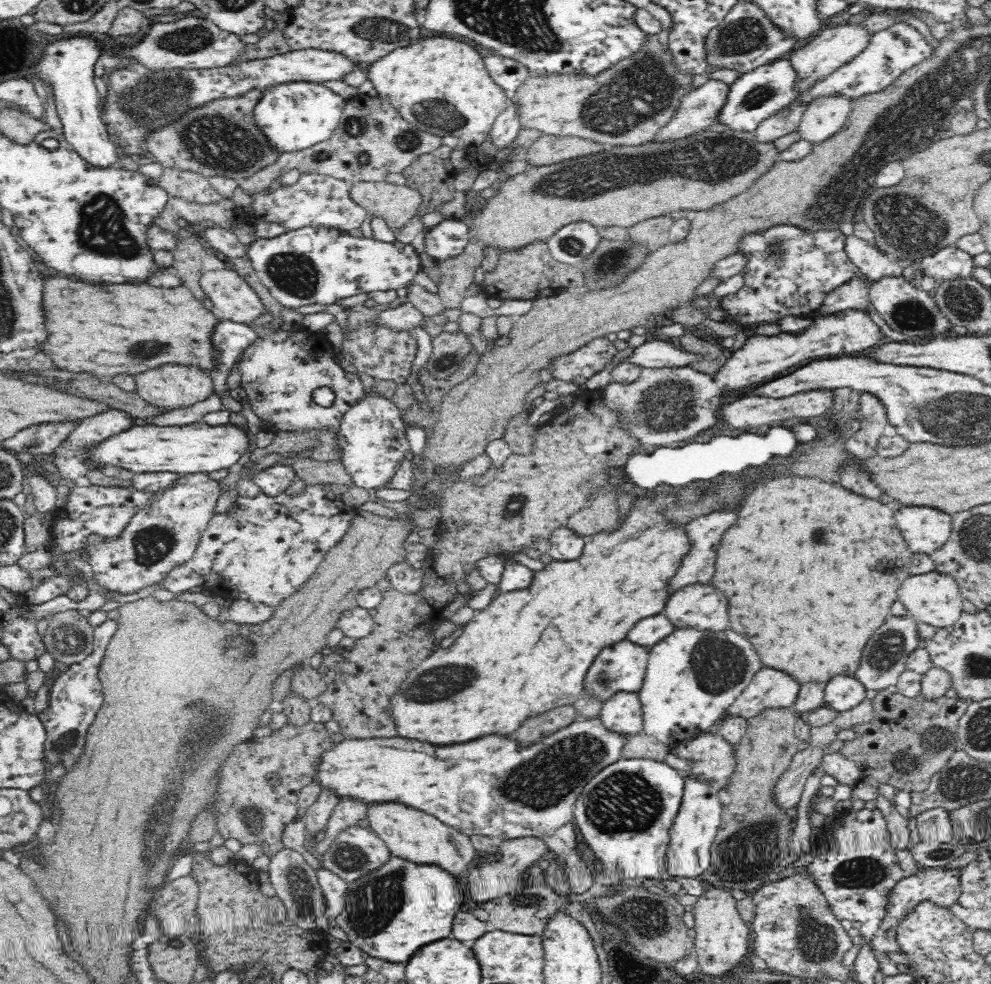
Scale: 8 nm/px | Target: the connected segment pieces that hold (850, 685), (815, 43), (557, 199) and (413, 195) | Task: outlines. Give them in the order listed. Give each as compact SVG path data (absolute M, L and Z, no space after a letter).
M838 675L823 686L824 702L837 712L854 710L864 699L871 695L864 684L855 676Z
M864 17L849 18L847 24L828 26L827 29L819 31L810 42L802 48L790 52L790 60L800 75L800 88L808 88L813 82L825 77L842 63L848 62L858 56L870 44L873 36L868 25L864 25Z
M727 129L724 130L724 132L712 132L712 130L708 130L702 132L702 134L698 133L696 136L686 136L686 138L672 140L672 142L664 142L664 144L660 144L660 142L658 142L658 144L644 143L644 146L640 145L636 146L636 148L630 148L630 146L624 146L624 148L612 148L612 150L606 150L606 152L596 154L596 156L574 158L554 165L528 167L524 172L516 174L503 182L496 195L488 199L488 204L484 206L482 211L465 219L466 221L468 220L468 228L471 229L471 242L468 243L464 252L460 254L460 256L456 256L455 259L439 261L440 284L438 295L440 299L442 299L445 309L460 308L460 300L470 293L468 288L470 288L474 282L474 270L478 268L482 262L483 248L486 245L492 245L496 250L518 248L518 246L525 245L536 239L546 239L551 234L554 234L559 228L562 228L564 224L570 224L570 222L576 222L576 220L586 220L586 222L589 222L597 228L609 226L630 228L633 224L636 224L641 220L670 212L692 214L704 209L710 209L714 205L720 204L721 202L727 201L729 198L740 194L742 191L746 190L754 180L758 179L759 176L768 172L768 169L776 162L778 153L779 152L773 143L758 142L754 132L742 132L734 129Z
M385 181L351 184L351 197L374 217L383 218L395 232L416 214L422 204L422 194L418 190Z

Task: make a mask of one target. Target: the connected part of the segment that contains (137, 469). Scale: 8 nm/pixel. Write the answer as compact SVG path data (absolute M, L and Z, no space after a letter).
M200 422L166 428L134 425L100 443L92 452L90 462L94 466L112 464L134 473L164 471L183 475L210 473L236 464L240 457L250 450L250 444L252 444L250 432L232 423L210 426Z

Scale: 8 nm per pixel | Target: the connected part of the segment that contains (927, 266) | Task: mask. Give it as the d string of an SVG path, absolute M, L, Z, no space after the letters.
M957 246L946 247L924 257L919 265L924 275L933 277L937 282L956 277L970 278L974 272L972 256Z

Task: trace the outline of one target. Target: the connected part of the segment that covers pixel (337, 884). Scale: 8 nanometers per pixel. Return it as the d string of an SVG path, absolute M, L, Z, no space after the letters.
M323 868L316 870L316 874L324 893L324 904L326 907L326 918L323 924L325 927L336 928L338 926L336 917L342 914L344 908L346 908L348 883L337 874Z

